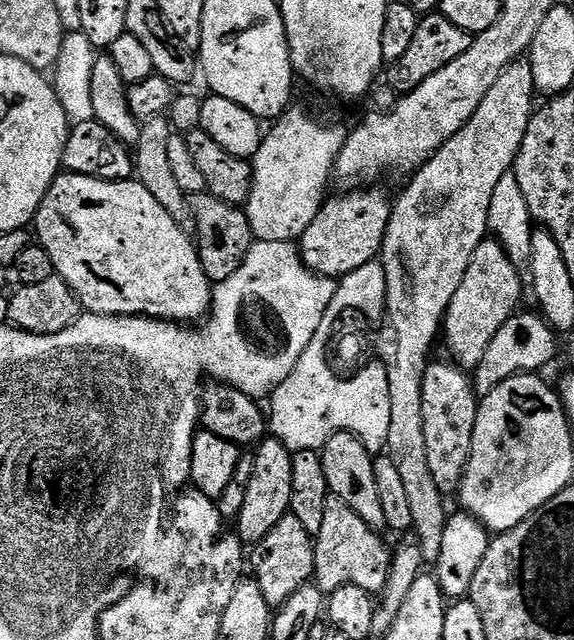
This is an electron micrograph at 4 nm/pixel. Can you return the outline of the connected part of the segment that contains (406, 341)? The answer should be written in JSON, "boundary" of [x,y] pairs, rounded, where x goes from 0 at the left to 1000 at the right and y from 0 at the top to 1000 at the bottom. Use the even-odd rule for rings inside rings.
{"boundary":[[[920,92],[892,95],[876,111],[876,117],[869,117],[869,123],[862,123],[862,136],[855,136],[855,142],[848,142],[841,161],[834,161],[834,173],[828,173],[828,180],[821,180],[821,186],[808,198],[784,220],[772,223],[768,234],[756,239],[749,252],[735,258],[725,270],[711,278],[713,291],[683,316],[678,347],[674,348],[674,367],[664,381],[660,416],[664,414],[666,423],[671,425],[671,453],[667,453],[671,488],[653,522],[653,558],[674,580],[674,606],[681,609],[681,673],[674,680],[674,713],[681,717],[681,723],[688,723],[695,744],[702,747],[706,772],[716,786],[718,831],[726,841],[742,878],[747,880],[758,880],[765,873],[779,800],[775,802],[777,778],[765,767],[765,761],[758,761],[758,747],[751,744],[751,730],[744,725],[744,691],[740,691],[740,681],[737,681],[737,592],[740,591],[740,581],[747,578],[751,559],[756,556],[756,553],[753,555],[754,538],[760,533],[763,538],[765,528],[770,525],[779,480],[786,480],[786,467],[793,463],[793,455],[800,455],[800,442],[807,442],[807,430],[814,430],[814,417],[821,417],[821,398],[828,398],[828,386],[834,386],[834,380],[847,375],[852,364],[850,331],[855,330],[855,308],[862,300],[862,292],[869,288],[869,280],[892,266],[894,252],[901,247],[901,238],[911,223],[911,211],[918,211],[922,188],[932,175],[929,152],[932,153],[932,123],[925,123],[925,98]]]}

